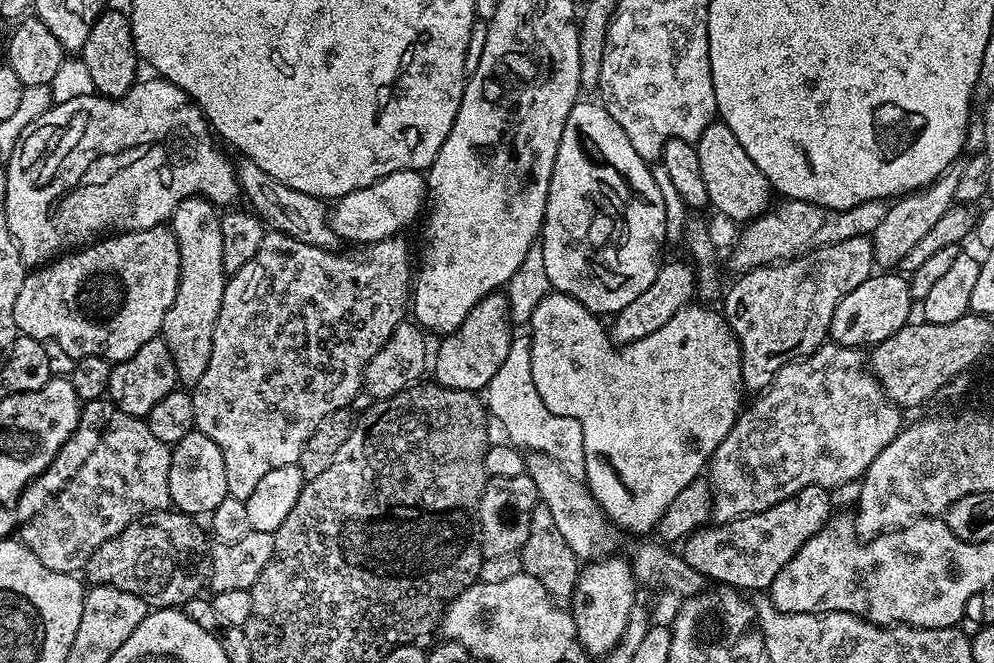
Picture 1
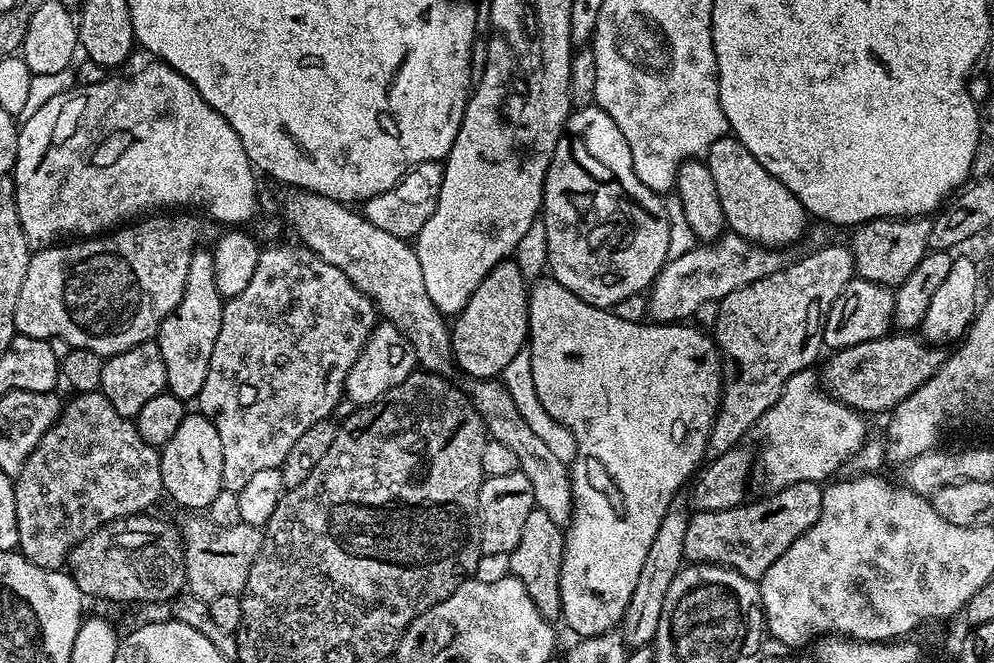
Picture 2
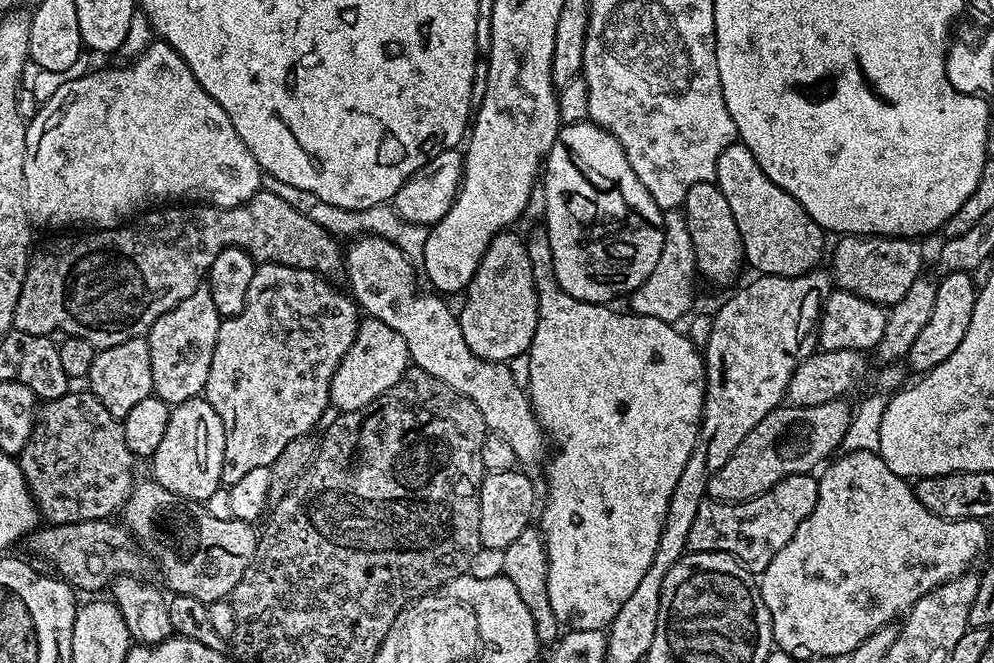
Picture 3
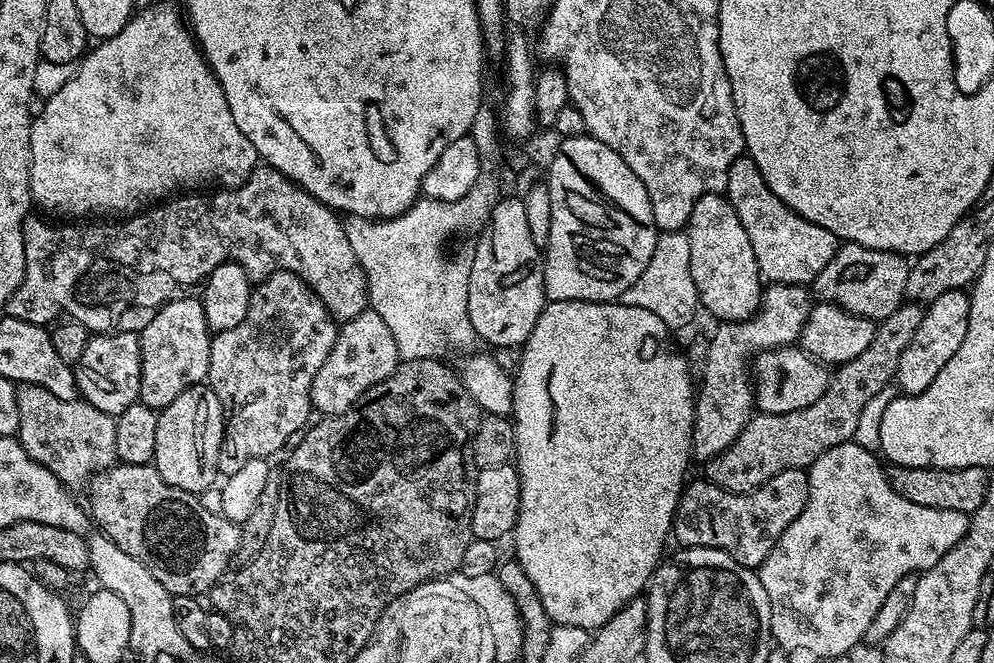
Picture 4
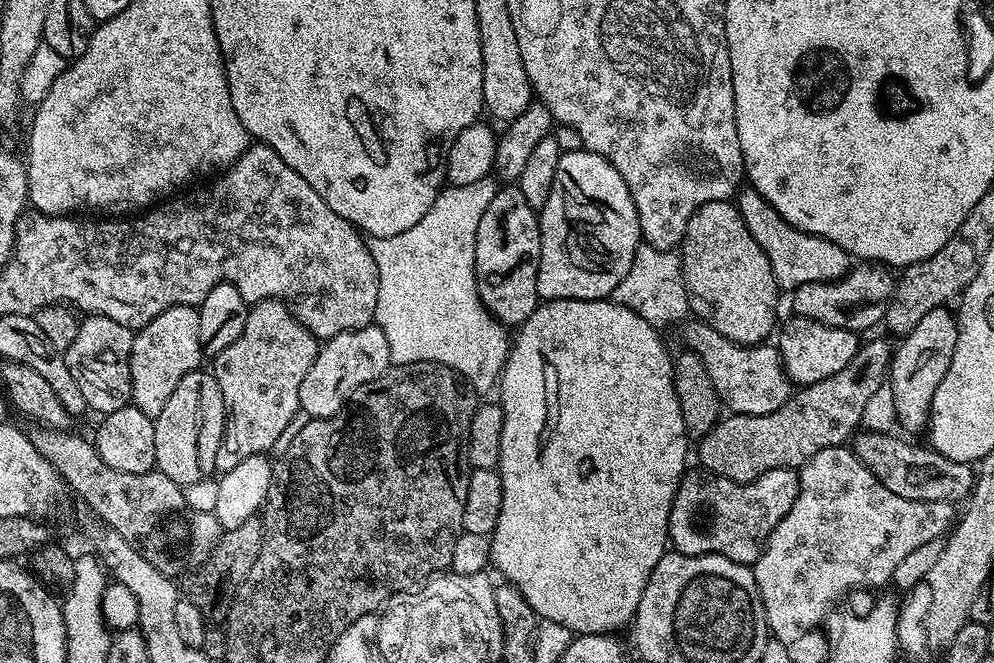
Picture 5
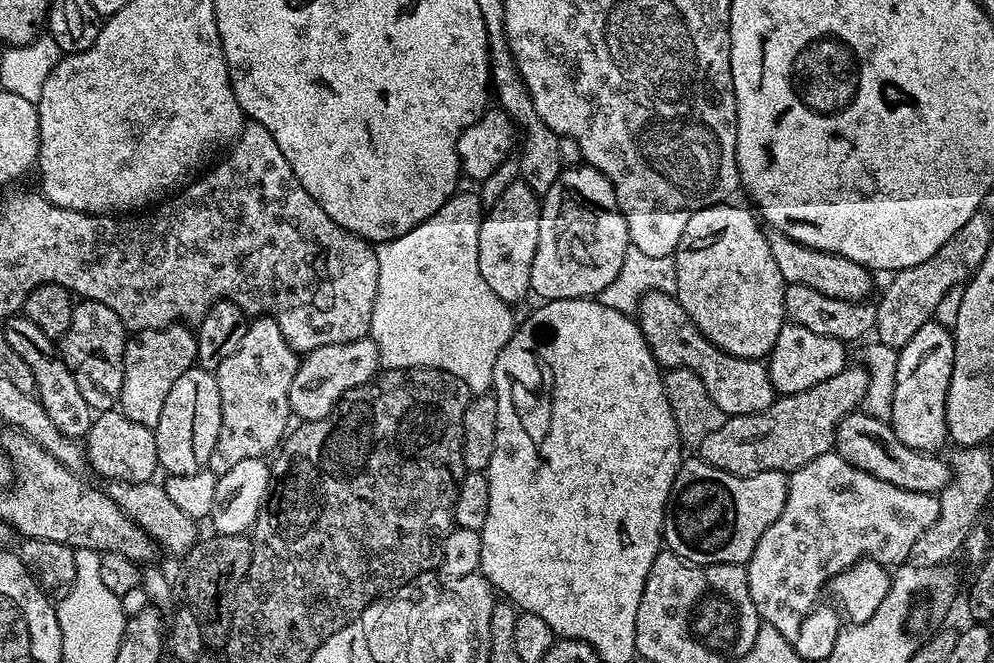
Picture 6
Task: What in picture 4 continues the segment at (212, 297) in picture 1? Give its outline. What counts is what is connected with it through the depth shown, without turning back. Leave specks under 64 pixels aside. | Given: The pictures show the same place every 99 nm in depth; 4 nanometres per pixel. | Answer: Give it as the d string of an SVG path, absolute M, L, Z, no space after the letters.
M181 295L178 300L163 304L138 333L140 337L140 398L139 403L157 410L170 406L178 394L192 384L202 384L208 379L212 336L208 330L204 301Z

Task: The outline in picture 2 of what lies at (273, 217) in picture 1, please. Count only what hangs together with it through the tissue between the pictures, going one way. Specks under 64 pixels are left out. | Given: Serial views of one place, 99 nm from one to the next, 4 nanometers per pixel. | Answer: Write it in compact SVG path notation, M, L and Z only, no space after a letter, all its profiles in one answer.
M303 190L289 191L289 196L284 200L284 216L292 223L292 228L297 232L299 243L309 248L318 258L330 262L330 266L338 266L362 294L366 294L376 305L379 315L389 324L396 324L402 334L414 346L416 358L421 369L434 372L438 376L451 377L454 372L452 358L452 337L449 325L446 323L444 313L439 312L430 302L430 294L426 294L426 281L422 279L422 265L418 263L418 254L409 241L398 238L394 234L386 234L386 230L378 230L374 222L370 222L359 211L353 210L347 204L340 204L316 192Z

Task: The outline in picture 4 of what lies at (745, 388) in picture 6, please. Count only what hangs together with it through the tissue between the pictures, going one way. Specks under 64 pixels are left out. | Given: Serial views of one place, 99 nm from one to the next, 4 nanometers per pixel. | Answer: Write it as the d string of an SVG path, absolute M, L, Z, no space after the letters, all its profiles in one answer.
M785 346L766 348L755 353L750 376L754 381L755 407L760 412L786 414L790 410L802 410L814 402L818 402L818 398L822 398L826 383L826 368L819 360L813 360L803 348Z

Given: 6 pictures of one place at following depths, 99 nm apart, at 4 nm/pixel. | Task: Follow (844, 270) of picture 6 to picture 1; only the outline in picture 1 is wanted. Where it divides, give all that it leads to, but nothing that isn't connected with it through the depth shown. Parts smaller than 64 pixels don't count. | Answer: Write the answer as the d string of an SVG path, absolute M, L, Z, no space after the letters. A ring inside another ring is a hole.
M713 122L702 130L695 140L698 150L698 163L702 170L702 182L706 182L706 194L709 205L717 208L728 220L751 222L758 216L763 216L773 203L774 189L769 184L766 174L754 166L750 154L742 150L742 142L734 138L734 130L723 122ZM772 200L772 201L771 201Z

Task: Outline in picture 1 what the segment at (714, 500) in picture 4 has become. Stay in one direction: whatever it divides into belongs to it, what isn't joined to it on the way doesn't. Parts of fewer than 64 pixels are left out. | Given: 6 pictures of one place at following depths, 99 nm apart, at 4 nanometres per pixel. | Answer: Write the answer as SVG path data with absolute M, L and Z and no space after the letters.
M806 486L797 496L789 496L761 512L740 516L725 524L712 522L696 529L683 541L682 555L687 564L704 576L705 581L756 594L771 589L782 566L786 566L786 562L790 562L790 558L794 558L794 554L798 554L814 534L826 527L832 511L834 505L829 489Z

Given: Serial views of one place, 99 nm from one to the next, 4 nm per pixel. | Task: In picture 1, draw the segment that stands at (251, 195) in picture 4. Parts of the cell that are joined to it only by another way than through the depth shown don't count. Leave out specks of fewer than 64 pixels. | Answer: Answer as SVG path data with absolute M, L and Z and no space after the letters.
M159 224L137 232L112 234L29 271L22 290L18 290L18 302L14 302L16 330L41 342L54 339L75 361L97 356L119 362L138 354L146 342L161 335L160 327L174 302L179 281L180 247L171 227Z

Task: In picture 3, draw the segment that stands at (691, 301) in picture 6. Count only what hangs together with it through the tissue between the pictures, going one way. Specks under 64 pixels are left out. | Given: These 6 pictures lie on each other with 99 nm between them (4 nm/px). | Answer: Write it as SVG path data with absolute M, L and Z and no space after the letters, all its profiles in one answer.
M707 180L698 182L698 186L690 186L690 194L686 194L682 213L693 242L695 271L716 284L724 284L727 280L734 279L740 264L745 263L744 247L738 234L738 226L730 214L730 206L726 198L722 198L715 183Z

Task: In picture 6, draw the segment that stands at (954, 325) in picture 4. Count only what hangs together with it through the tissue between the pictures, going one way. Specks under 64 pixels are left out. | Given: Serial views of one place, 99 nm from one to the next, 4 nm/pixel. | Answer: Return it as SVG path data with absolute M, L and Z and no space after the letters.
M928 320L904 348L899 349L898 370L894 382L891 426L898 442L906 442L915 452L939 453L949 439L946 402L954 370L956 341L947 327Z

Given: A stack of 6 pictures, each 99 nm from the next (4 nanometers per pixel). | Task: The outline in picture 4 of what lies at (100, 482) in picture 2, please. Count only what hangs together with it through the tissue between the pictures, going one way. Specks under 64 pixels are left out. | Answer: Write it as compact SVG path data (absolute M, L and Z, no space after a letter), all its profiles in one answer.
M20 384L16 390L16 401L18 402L18 422L20 423L18 433L20 445L24 447L29 458L38 461L46 470L53 472L61 482L87 481L93 474L111 469L117 463L116 447L114 446L116 417L98 410L83 398L74 400L54 398L54 394L50 394L50 390L37 384Z

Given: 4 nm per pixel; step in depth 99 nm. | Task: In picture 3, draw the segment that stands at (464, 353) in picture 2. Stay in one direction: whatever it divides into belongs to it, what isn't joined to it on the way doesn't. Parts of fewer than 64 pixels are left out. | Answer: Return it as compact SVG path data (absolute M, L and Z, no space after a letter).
M505 230L490 242L486 254L478 262L478 270L463 293L464 305L458 308L462 338L475 356L483 360L509 362L516 355L527 353L538 326L538 294L536 293L537 269L532 268L532 256L528 248L515 236L515 231Z

